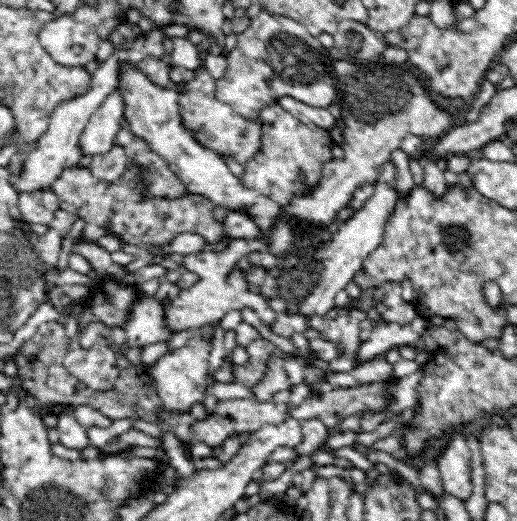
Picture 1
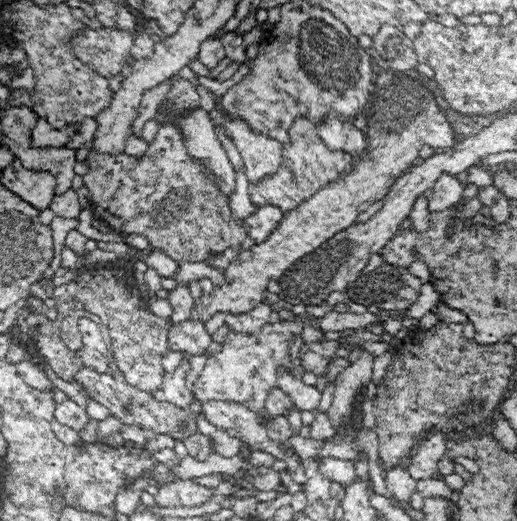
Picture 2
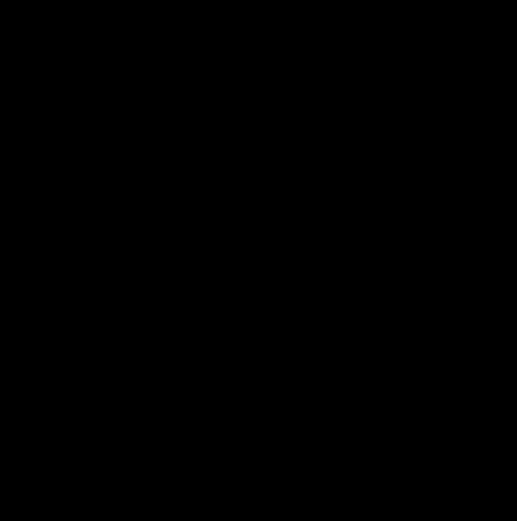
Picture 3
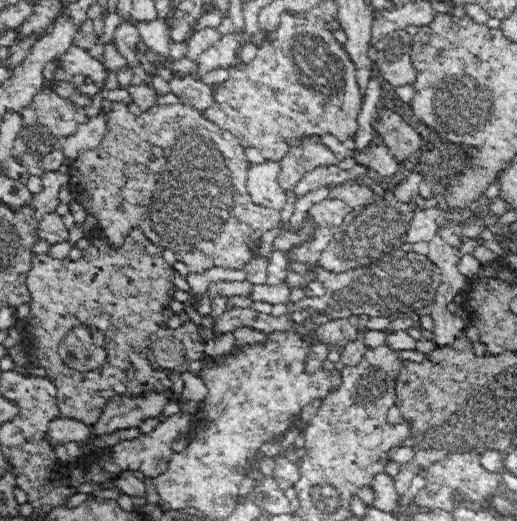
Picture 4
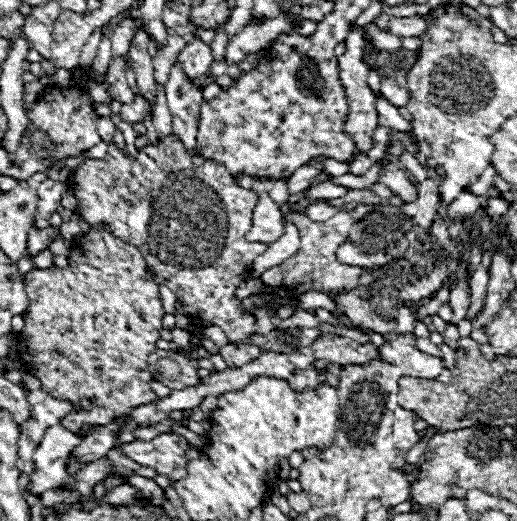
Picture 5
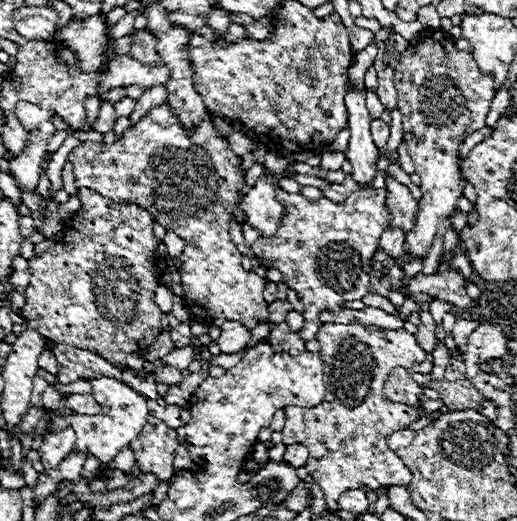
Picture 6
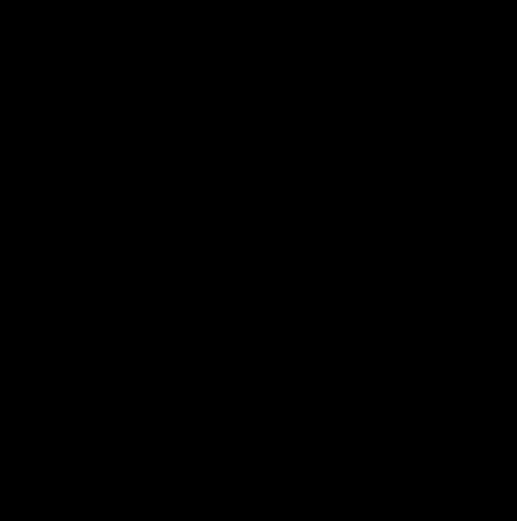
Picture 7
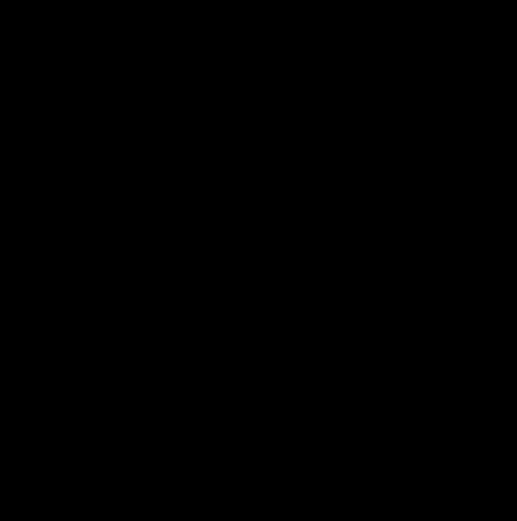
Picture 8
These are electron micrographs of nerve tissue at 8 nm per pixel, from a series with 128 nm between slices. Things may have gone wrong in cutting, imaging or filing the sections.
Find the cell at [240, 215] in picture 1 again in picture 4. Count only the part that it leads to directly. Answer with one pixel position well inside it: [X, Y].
[321, 177]

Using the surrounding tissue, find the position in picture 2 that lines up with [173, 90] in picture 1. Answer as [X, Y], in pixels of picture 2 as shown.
[195, 98]

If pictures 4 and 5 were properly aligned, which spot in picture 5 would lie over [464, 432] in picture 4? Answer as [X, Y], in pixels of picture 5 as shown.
[467, 417]

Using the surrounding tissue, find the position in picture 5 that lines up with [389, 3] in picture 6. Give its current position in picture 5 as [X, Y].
[393, 25]

